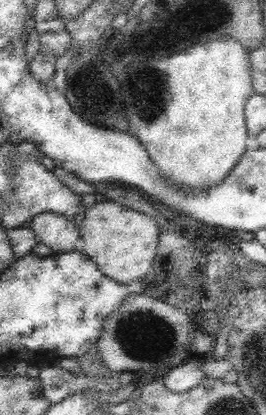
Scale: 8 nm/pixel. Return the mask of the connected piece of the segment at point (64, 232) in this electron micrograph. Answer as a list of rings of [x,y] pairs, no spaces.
[[[51,212],[40,213],[31,218],[31,229],[37,238],[37,243],[44,243],[52,249],[52,253],[75,251],[75,243],[81,238],[77,217],[67,217]]]

